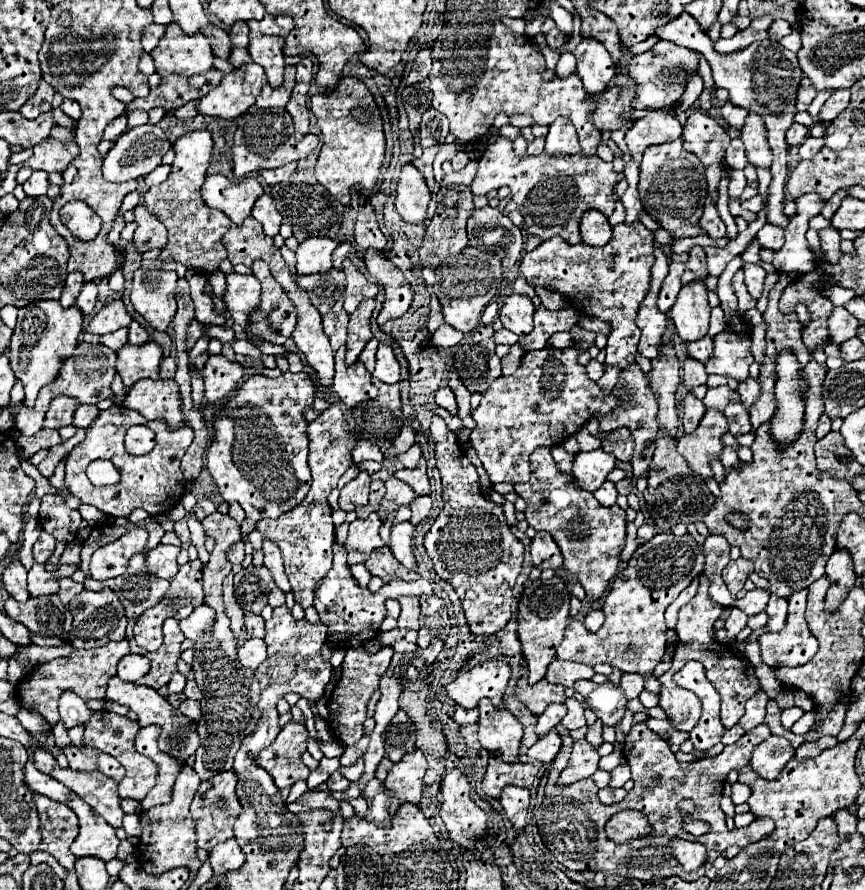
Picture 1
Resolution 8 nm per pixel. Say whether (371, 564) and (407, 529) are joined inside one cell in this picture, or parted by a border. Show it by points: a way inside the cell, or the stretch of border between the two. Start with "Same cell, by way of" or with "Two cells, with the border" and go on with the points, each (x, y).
Two cells, with the border (388, 546), (394, 557), (406, 569), (415, 571)

